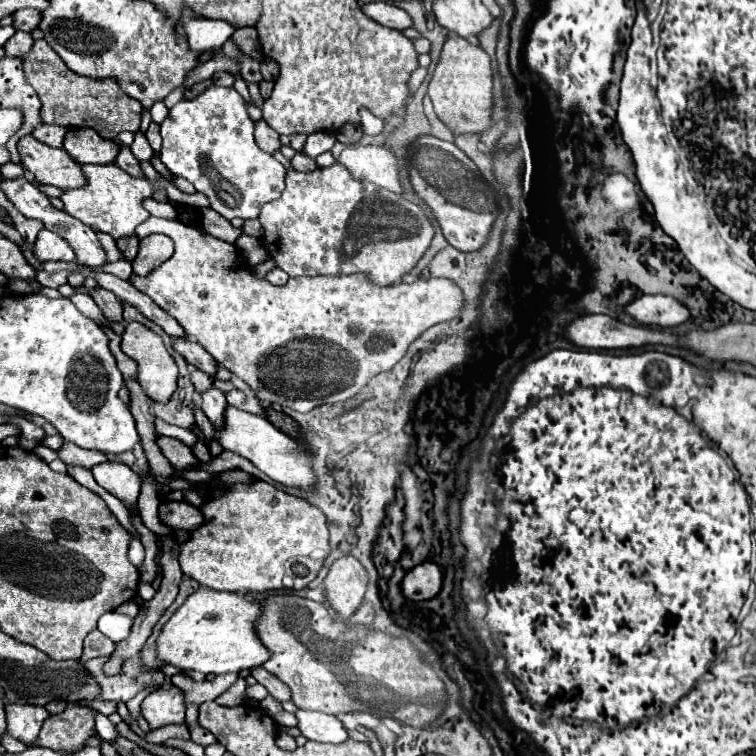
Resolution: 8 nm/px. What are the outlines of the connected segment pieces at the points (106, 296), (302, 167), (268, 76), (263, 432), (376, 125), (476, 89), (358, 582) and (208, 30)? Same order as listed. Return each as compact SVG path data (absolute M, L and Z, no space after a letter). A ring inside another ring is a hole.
M93 288L91 290L91 298L95 300L95 304L103 310L103 314L109 318L109 320L113 320L113 322L121 322L123 318L121 318L121 312L123 312L123 308L121 308L121 300L113 294L113 292L109 292L109 290L103 290L103 288Z
M295 154L295 156L291 158L291 166L293 166L295 170L299 170L299 172L311 172L311 170L317 168L315 160L307 158L305 154Z
M263 60L261 62L261 74L265 80L275 80L279 76L279 64L273 60Z
M227 406L225 414L223 414L223 426L215 428L215 436L225 450L231 450L231 452L251 460L261 472L265 472L271 480L275 480L283 486L295 486L295 488L309 490L315 484L311 464L309 464L307 456L301 452L301 448L297 446L297 442L293 438L289 438L287 434L283 434L281 430L277 430L263 416L255 416L255 414L239 410L239 408Z
M361 108L359 116L361 116L361 128L363 128L365 134L379 134L379 132L383 132L383 120L373 116L367 108Z
M457 34L447 36L429 82L429 96L437 116L455 134L481 134L491 126L491 80L491 60L483 48Z
M343 556L333 562L327 578L323 580L325 600L337 616L349 618L363 602L365 584L365 568L353 556Z
M187 16L187 42L193 52L211 52L213 58L221 54L223 44L231 38L235 28L221 20L199 20Z

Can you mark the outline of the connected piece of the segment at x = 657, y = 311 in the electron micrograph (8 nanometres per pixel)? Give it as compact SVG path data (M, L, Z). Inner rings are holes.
M639 296L625 306L625 312L641 326L675 328L689 318L689 310L671 296Z

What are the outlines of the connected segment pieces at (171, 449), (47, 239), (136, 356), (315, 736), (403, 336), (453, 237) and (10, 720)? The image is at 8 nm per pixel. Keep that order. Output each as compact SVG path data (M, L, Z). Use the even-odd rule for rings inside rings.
M157 436L157 446L161 448L163 456L171 462L173 468L189 468L191 464L197 464L197 458L193 456L191 448L185 446L181 440L177 438L169 438L169 436Z
M41 230L37 236L37 242L33 246L33 256L45 264L49 260L65 260L65 262L73 262L75 260L75 252L73 248L57 234L49 232L49 230Z
M131 322L123 334L121 340L121 350L137 362L137 376L135 380L139 382L139 386L143 388L143 392L147 394L147 398L151 402L159 402L159 404L167 404L167 400L171 400L175 388L177 388L177 366L173 362L173 358L169 356L167 348L163 346L161 338L151 332L147 326L139 324L139 322Z
M297 710L295 718L297 718L297 730L307 740L339 744L339 742L343 742L343 740L349 738L347 732L345 732L345 728L343 728L343 724L335 716L331 716L331 714Z
M150 216L137 226L137 237L144 238L153 233L167 234L175 242L175 254L167 264L161 264L147 276L131 274L129 282L143 294L147 294L159 308L169 312L185 330L185 336L191 342L201 344L217 364L225 366L229 372L237 374L247 386L255 392L255 396L263 400L275 400L275 404L283 404L283 408L315 408L321 406L323 400L283 400L283 396L267 396L263 392L263 380L259 380L259 360L267 356L267 352L275 352L279 344L287 344L287 340L335 340L339 348L347 348L351 356L355 356L355 364L359 364L359 372L355 372L355 380L351 380L351 388L343 388L343 392L335 392L331 400L345 402L353 398L367 382L391 370L407 352L407 346L427 328L451 320L461 314L463 294L461 290L447 278L431 278L431 280L415 280L411 284L399 282L393 286L375 286L365 276L303 276L289 278L283 286L273 286L267 280L257 280L249 266L239 258L239 252L233 244L217 240L209 234L201 234L193 226L183 222L169 222L163 218Z
M409 168L409 182L411 182L413 192L415 192L415 194L427 204L427 208L433 212L433 216L435 216L439 228L443 230L443 236L447 238L447 242L449 242L451 246L455 246L455 248L461 250L461 252L473 252L473 250L479 250L479 248L485 244L487 234L489 234L489 228L491 228L491 224L493 224L493 220L495 220L495 214L491 214L491 212L473 212L473 210L463 208L463 206L459 206L459 204L447 202L433 186L429 186L429 184L419 176L419 172L417 172L415 168Z
M5 706L7 710L7 734L21 740L25 746L35 746L43 720L49 716L45 708L31 706Z

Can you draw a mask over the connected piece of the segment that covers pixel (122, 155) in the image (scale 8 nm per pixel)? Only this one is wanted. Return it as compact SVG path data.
M121 144L119 154L117 154L117 158L115 158L115 164L117 164L119 168L127 170L127 174L131 174L131 176L143 176L141 168L139 168L139 160L133 156L133 152L131 152L129 146L123 146L123 144Z

